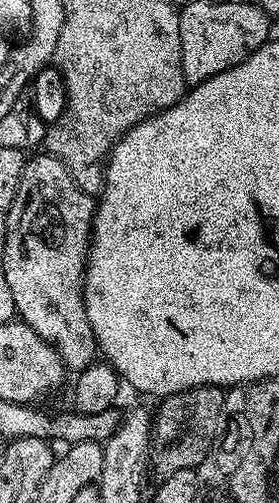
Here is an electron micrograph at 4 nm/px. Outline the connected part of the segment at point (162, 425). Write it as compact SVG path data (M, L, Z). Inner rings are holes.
M194 387L166 396L159 408L154 408L151 421L149 475L161 481L178 471L198 469L211 452L221 431L223 397L221 387Z

